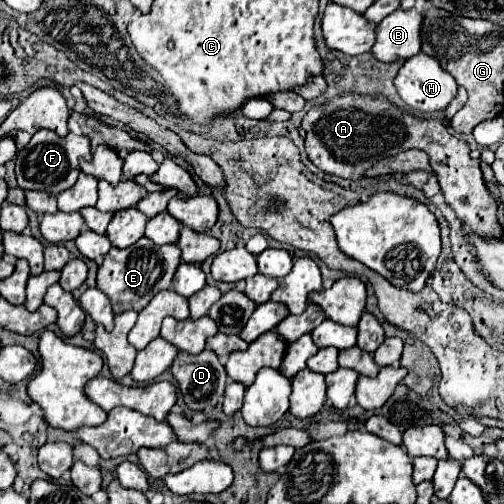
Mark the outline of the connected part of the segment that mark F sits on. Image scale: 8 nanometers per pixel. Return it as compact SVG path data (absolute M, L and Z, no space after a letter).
M39 129L27 147L23 147L17 153L17 183L21 189L33 189L33 191L47 191L53 195L59 195L61 191L69 189L79 175L79 157L91 159L91 141L85 135L73 135L59 137L55 131Z

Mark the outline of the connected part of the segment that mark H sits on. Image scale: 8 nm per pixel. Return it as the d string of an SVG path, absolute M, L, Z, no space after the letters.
M417 53L415 57L411 57L403 63L403 67L399 69L399 73L395 77L395 87L397 87L399 97L411 109L415 109L419 113L445 111L451 105L451 101L457 97L457 89L459 89L455 77L451 77L451 73L447 73L435 57L427 57L425 53Z

